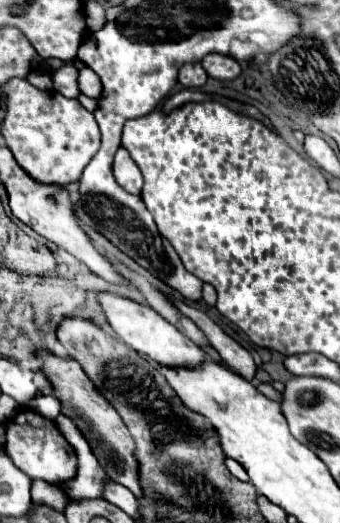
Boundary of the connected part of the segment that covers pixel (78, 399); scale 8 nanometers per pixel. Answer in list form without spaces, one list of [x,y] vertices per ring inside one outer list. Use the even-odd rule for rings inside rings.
[[[40,354],[40,358],[44,362],[42,372],[52,382],[52,386],[56,390],[54,396],[60,398],[60,402],[62,402],[62,414],[72,418],[76,422],[76,426],[82,430],[82,434],[88,438],[94,454],[98,456],[100,464],[106,468],[108,476],[114,482],[132,490],[132,494],[140,500],[142,486],[138,484],[138,462],[134,458],[134,438],[130,438],[130,432],[126,430],[126,424],[122,422],[122,418],[118,418],[118,412],[114,410],[114,406],[110,406],[106,402],[106,398],[102,398],[102,394],[98,394],[98,388],[92,386],[90,378],[86,378],[86,374],[78,362],[74,362],[70,358],[60,358],[54,354]]]

